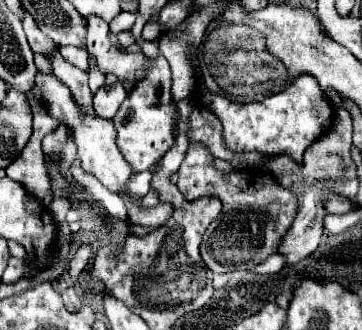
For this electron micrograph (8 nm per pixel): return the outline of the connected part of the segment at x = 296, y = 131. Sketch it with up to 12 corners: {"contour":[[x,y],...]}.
{"contour":[[197,49],[195,101],[217,115],[233,153],[287,155],[333,123],[317,79],[299,75],[259,103],[205,87]]}

